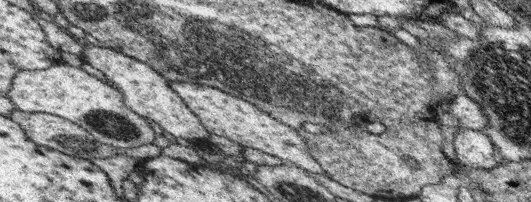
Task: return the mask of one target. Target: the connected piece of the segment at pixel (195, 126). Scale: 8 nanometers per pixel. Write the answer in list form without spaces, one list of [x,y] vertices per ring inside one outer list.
[[[81,42],[84,46],[82,60],[89,63],[95,69],[101,71],[111,81],[123,96],[123,103],[139,117],[145,118],[154,124],[161,126],[175,139],[182,138],[189,143],[210,144],[210,133],[204,128],[199,118],[189,110],[185,102],[170,88],[169,82],[160,76],[150,65],[136,58],[127,56],[107,46],[96,46],[91,43]]]

